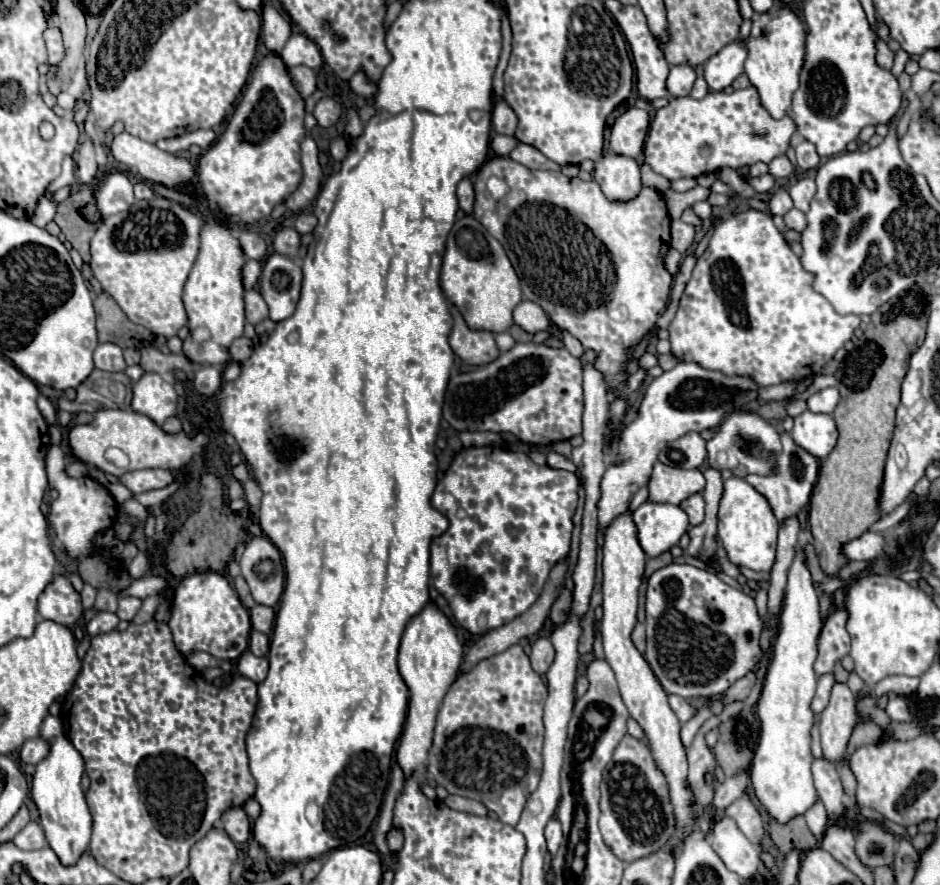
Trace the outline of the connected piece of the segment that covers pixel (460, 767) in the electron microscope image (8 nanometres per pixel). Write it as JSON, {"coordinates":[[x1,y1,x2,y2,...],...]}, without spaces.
{"coordinates":[[514,644,510,650,478,662,468,674,458,676,436,716,434,740,428,752,428,772,450,794,466,796,482,802,504,824,516,826,528,796,536,790,542,776,542,740,544,740,544,702,548,690,542,678,530,668,530,660,522,646]]}

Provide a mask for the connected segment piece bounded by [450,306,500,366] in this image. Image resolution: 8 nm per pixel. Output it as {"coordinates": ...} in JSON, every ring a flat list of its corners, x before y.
{"coordinates":[[450,306,450,314,454,318,450,346,456,352,456,356,470,366,484,366,494,362,494,358,498,358,500,354,494,334,470,330,454,306]]}

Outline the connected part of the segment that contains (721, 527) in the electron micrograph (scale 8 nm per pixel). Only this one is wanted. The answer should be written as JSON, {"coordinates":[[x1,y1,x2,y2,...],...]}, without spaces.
{"coordinates":[[728,478,724,482,724,496,718,510,718,536,728,552,728,560,756,572,770,572,776,562,778,520,768,500,752,488,744,478]]}

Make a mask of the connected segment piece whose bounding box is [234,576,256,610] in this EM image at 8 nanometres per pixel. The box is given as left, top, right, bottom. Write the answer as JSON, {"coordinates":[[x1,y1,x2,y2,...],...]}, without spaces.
{"coordinates":[[236,576,236,578,234,578,234,590,236,590,236,594,238,594,240,602,242,602,242,604,244,604,248,610,256,606,256,602,250,598,250,590,248,590,246,580,244,580,242,576]]}

